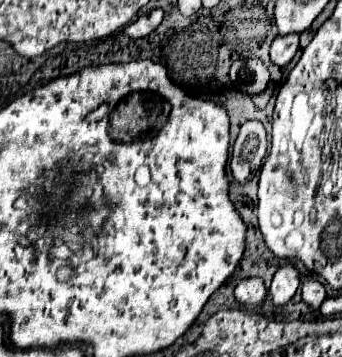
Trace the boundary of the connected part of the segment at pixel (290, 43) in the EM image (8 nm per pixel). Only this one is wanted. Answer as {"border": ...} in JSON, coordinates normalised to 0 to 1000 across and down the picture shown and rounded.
{"border":[[[848,92],[830,104],[813,98],[789,132],[789,165],[801,182],[836,188],[854,171],[854,160],[865,154],[865,143],[871,143],[871,98],[865,92]]]}

